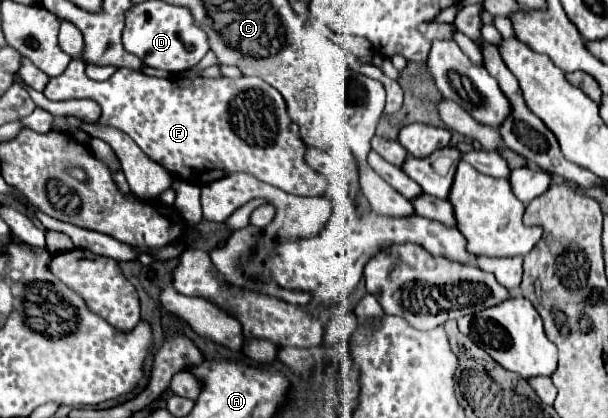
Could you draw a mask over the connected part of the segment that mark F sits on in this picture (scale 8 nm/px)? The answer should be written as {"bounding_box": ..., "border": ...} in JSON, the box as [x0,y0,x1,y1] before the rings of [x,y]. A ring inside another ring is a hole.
{"bounding_box":[44,59,326,197],"border":[[[72,59],[70,65],[68,65],[68,69],[66,69],[60,77],[52,77],[52,79],[50,79],[50,83],[48,83],[46,89],[44,89],[44,95],[46,95],[48,99],[52,99],[52,101],[66,101],[66,99],[92,99],[92,101],[96,101],[96,103],[102,107],[102,117],[100,117],[98,125],[110,125],[110,127],[116,127],[116,129],[122,129],[124,133],[128,133],[128,135],[136,141],[136,145],[138,145],[154,163],[162,165],[162,167],[164,167],[172,177],[176,177],[176,179],[184,179],[184,181],[188,181],[188,183],[194,183],[194,185],[200,185],[200,187],[202,187],[202,185],[208,185],[208,183],[212,183],[212,181],[216,181],[216,179],[222,179],[224,175],[230,175],[230,173],[236,173],[236,171],[244,171],[244,173],[250,173],[250,175],[254,175],[256,179],[260,179],[260,181],[264,181],[264,183],[270,183],[270,185],[274,185],[274,187],[278,187],[278,189],[282,189],[282,191],[286,191],[286,193],[302,195],[302,197],[318,197],[318,195],[324,195],[324,191],[326,191],[326,177],[320,175],[320,173],[316,173],[316,171],[312,171],[312,169],[306,165],[306,161],[304,161],[306,143],[302,140],[300,131],[298,134],[299,137],[296,137],[296,135],[290,131],[292,121],[288,115],[284,98],[274,89],[274,87],[272,87],[272,85],[264,83],[260,77],[238,77],[238,79],[228,79],[228,77],[200,77],[200,75],[196,75],[196,77],[178,77],[178,79],[158,79],[158,77],[148,77],[148,75],[144,75],[144,73],[140,73],[140,71],[118,69],[108,81],[102,81],[102,83],[100,83],[100,81],[92,81],[92,79],[86,77],[82,59]]]}

